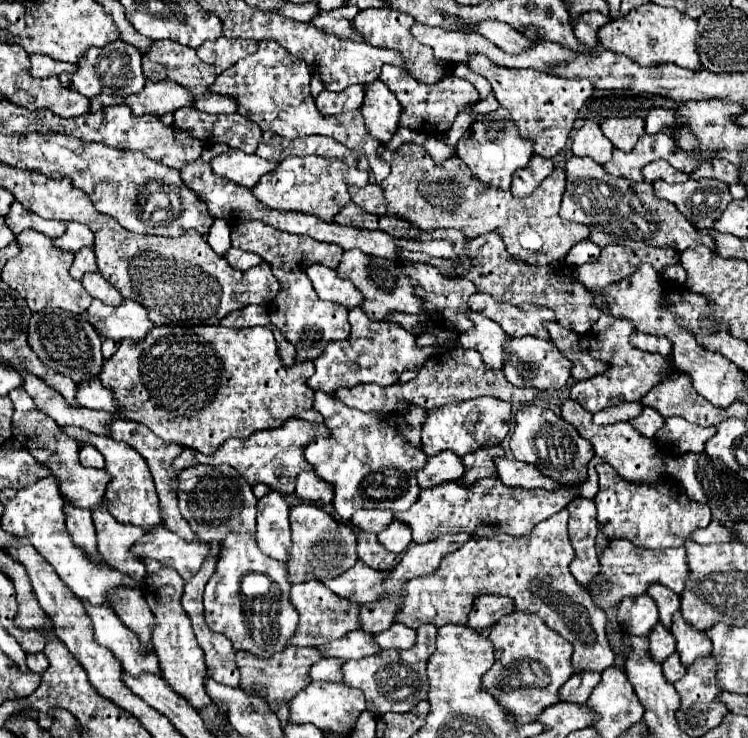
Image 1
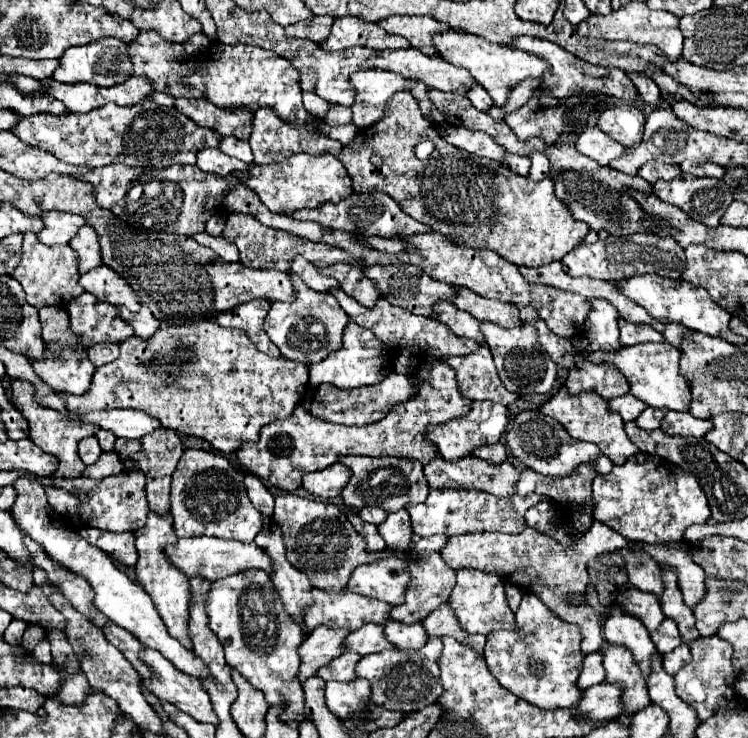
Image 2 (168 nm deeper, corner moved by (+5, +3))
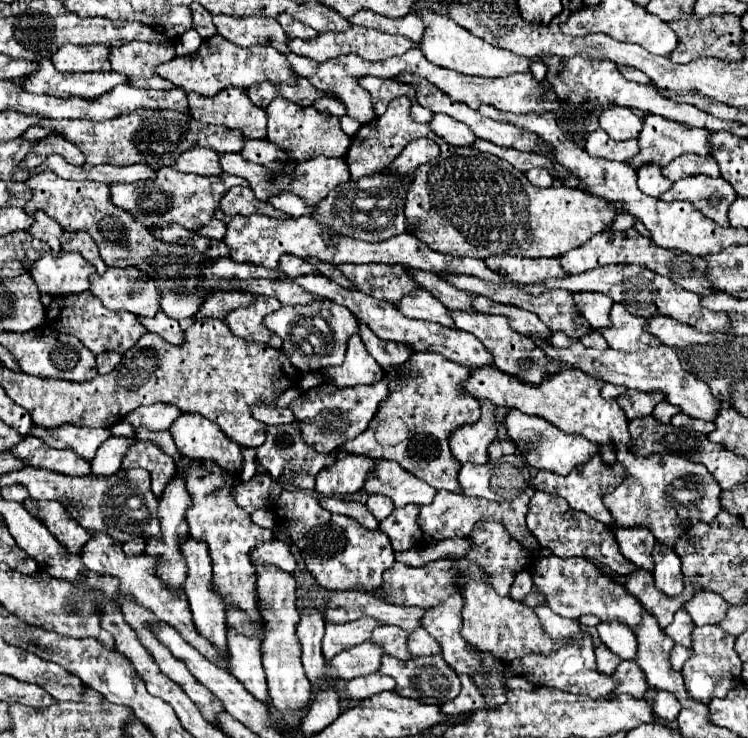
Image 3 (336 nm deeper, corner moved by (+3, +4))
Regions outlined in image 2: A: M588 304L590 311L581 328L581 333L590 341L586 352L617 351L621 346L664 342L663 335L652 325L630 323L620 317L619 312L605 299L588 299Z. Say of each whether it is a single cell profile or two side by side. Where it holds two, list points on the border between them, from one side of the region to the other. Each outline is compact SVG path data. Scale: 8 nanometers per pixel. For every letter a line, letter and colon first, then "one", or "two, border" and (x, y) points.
A: two, border (620, 317), (617, 320), (617, 326), (619, 331), (618, 342), (621, 345)

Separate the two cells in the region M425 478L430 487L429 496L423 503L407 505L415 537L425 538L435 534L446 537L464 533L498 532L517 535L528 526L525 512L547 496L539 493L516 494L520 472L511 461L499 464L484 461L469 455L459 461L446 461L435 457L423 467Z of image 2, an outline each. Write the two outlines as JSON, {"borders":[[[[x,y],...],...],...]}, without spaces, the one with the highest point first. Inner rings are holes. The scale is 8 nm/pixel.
{"borders":[[[[469,455],[459,461],[446,461],[442,457],[435,457],[423,467],[425,478],[430,490],[434,489],[465,489],[489,493],[500,498],[511,497],[516,494],[516,485],[520,480],[520,472],[511,461],[505,460],[499,464],[484,461]]],[[[434,489],[430,490],[427,500],[423,503],[407,505],[415,537],[425,538],[435,534],[446,537],[464,533],[498,532],[517,535],[528,526],[525,523],[525,512],[547,496],[539,493],[528,495],[513,494],[511,497],[500,498],[485,492],[465,489]]]]}

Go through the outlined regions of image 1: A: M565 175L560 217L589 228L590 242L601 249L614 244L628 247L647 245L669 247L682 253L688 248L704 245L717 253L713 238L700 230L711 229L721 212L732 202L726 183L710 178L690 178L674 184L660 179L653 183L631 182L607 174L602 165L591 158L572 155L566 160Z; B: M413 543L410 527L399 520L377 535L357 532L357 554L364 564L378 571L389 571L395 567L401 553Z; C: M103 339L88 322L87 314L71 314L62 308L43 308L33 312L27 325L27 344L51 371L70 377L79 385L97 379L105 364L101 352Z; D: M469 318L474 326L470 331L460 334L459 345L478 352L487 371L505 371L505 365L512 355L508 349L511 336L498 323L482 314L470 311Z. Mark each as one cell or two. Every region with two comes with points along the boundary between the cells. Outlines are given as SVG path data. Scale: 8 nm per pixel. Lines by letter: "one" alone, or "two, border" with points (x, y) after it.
A: two, border (652, 183), (653, 192), (662, 199), (669, 201), (699, 230)
B: two, border (377, 535), (377, 540), (398, 557)
C: one
D: one

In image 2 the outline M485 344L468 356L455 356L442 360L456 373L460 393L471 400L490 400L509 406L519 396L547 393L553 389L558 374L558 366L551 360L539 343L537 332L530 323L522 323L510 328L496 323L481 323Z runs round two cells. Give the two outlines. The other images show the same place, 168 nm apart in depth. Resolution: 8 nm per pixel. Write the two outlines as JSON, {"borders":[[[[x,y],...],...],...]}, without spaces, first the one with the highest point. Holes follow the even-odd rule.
{"borders":[[[[483,321],[481,323],[482,337],[493,356],[497,374],[510,393],[518,396],[547,393],[553,389],[558,374],[558,366],[551,360],[539,343],[537,332],[530,323],[522,323],[510,328],[500,327],[496,323]]],[[[486,344],[468,356],[449,357],[442,362],[454,369],[460,393],[468,399],[490,400],[509,406],[519,397],[505,389]]]]}

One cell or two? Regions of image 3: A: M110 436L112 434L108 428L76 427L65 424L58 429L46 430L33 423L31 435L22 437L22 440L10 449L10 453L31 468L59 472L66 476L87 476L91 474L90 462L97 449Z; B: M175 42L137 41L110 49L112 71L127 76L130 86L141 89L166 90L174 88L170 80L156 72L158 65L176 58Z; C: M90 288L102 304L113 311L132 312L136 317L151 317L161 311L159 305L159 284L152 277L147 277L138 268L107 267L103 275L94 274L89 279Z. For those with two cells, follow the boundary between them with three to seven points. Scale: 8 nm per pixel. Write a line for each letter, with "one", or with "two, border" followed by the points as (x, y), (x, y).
A: two, border (31, 435), (34, 434), (49, 446), (70, 448), (89, 463)
B: one
C: one

